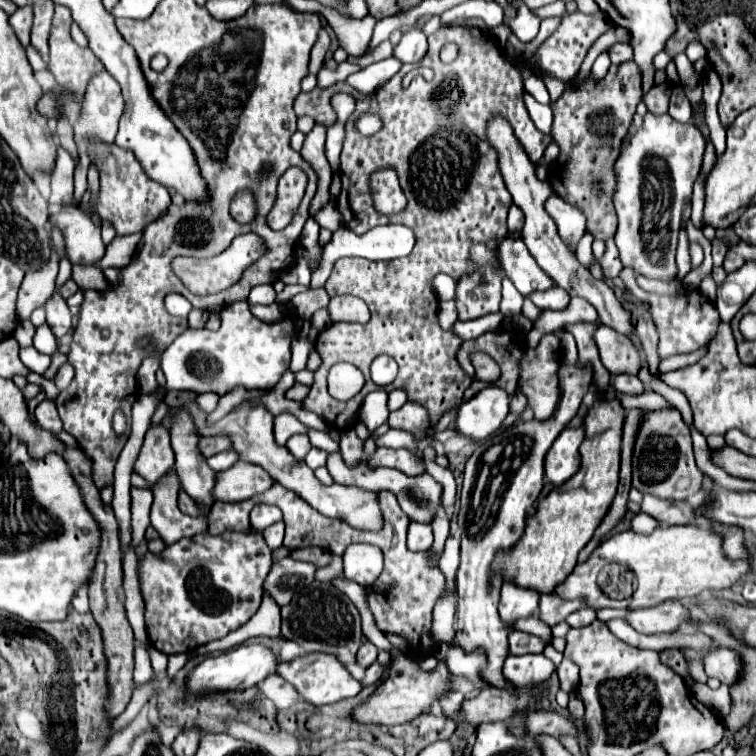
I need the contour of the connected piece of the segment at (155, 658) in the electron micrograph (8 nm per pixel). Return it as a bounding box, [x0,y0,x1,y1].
[148,645,168,672]

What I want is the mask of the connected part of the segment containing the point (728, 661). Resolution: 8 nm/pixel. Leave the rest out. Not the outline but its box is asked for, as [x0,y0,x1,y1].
[702,648,742,686]

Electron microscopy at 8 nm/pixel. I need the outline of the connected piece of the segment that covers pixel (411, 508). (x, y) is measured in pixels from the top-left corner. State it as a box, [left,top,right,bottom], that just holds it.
[326,452,442,524]

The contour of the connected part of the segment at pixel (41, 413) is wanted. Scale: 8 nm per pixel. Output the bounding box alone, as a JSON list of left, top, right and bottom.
[34,400,62,432]

